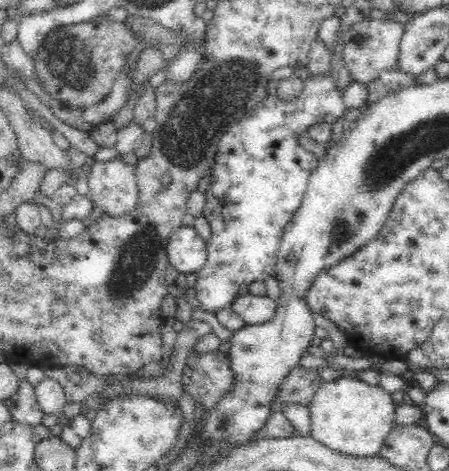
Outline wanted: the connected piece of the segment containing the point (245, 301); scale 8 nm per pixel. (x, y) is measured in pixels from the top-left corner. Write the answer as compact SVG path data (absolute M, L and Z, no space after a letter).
M247 292L236 296L230 308L243 319L245 325L255 325L269 323L268 321L276 315L278 306L269 296Z

